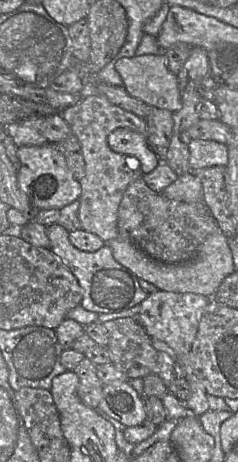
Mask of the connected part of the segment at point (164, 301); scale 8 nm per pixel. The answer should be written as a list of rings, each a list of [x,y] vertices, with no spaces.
[[[158,290],[150,293],[141,303],[140,312],[135,317],[143,325],[151,338],[164,341],[175,352],[180,375],[183,375],[190,385],[191,395],[185,402],[189,413],[199,417],[209,410],[207,392],[199,378],[191,371],[190,349],[196,337],[199,321],[205,307],[212,298],[196,293],[177,293]]]

